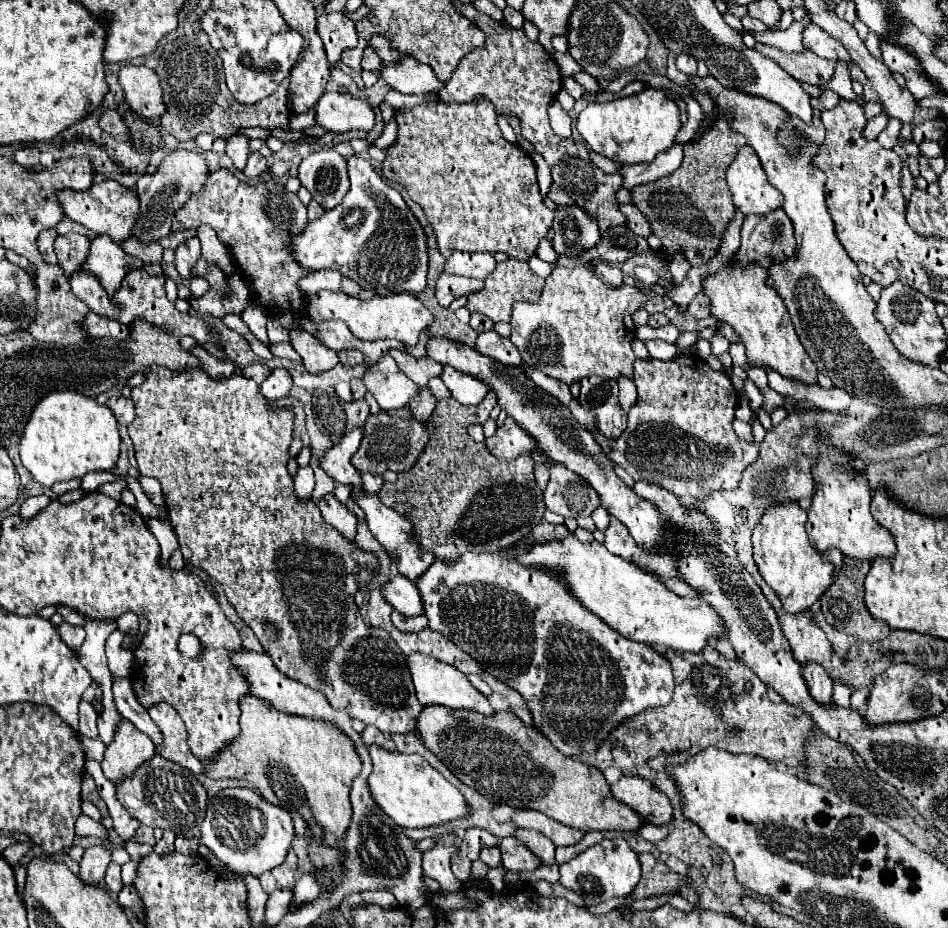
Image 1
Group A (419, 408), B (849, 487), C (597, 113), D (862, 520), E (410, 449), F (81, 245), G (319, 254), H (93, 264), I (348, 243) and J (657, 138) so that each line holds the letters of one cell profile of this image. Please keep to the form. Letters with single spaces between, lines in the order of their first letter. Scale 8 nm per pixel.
A
B D
C J
E
F
G I
H

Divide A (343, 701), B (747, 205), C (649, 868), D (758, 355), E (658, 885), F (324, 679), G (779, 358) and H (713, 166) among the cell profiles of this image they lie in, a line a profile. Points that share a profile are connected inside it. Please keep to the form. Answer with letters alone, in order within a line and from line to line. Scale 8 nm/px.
A F
B
C E
D G
H

